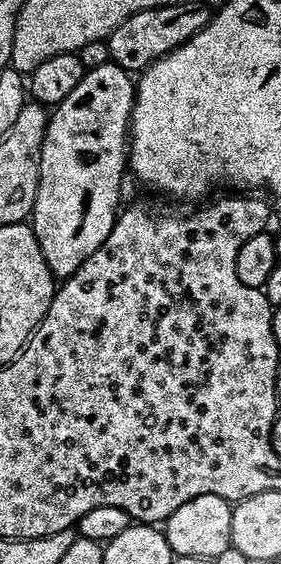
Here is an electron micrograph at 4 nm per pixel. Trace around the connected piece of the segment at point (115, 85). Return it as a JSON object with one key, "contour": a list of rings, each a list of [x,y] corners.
{"contour":[[[113,61],[100,64],[100,68],[92,68],[86,71],[86,75],[80,80],[80,84],[76,84],[76,88],[72,88],[72,92],[68,92],[68,96],[64,96],[64,100],[53,107],[50,114],[50,123],[46,125],[46,135],[44,136],[44,144],[40,152],[40,164],[38,165],[38,191],[36,192],[36,200],[34,201],[34,213],[32,215],[32,225],[34,234],[38,237],[40,248],[44,252],[44,260],[48,264],[48,268],[55,276],[55,279],[65,280],[68,276],[72,276],[72,272],[76,272],[76,268],[80,268],[80,264],[84,264],[84,260],[88,260],[88,256],[92,256],[92,252],[96,252],[96,248],[100,248],[100,244],[104,244],[104,240],[108,236],[108,232],[112,232],[114,220],[120,213],[120,205],[118,206],[118,193],[122,190],[122,170],[128,166],[128,139],[130,137],[130,113],[134,107],[134,92],[136,82],[127,71],[123,70]]]}

